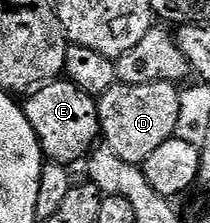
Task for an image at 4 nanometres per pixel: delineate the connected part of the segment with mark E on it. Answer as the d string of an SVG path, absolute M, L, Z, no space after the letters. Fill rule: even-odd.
M66 78L51 80L35 89L22 101L21 107L27 116L29 126L39 139L44 157L48 161L74 165L74 160L82 161L96 147L101 136L99 126L99 106L96 97L81 90Z

